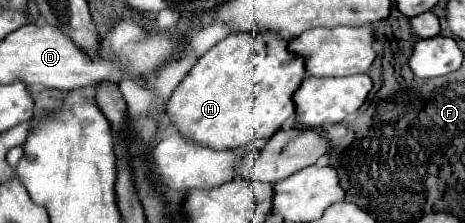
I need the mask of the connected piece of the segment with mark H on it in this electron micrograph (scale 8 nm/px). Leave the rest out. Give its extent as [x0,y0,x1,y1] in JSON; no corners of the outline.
[167,32,305,150]

